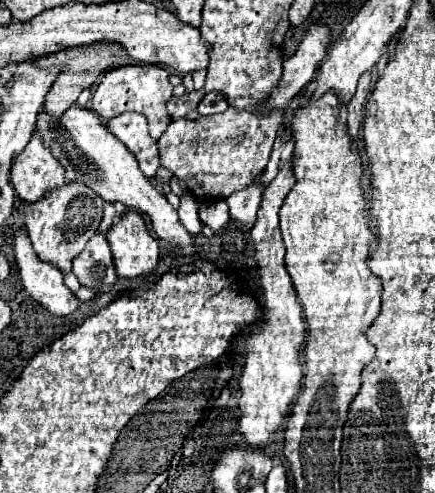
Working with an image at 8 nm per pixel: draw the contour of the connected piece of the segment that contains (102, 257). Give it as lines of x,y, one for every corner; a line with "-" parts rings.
95,232
85,250
75,258
73,274
79,278
81,286
87,288
107,288
117,282
111,262
111,248
101,232

